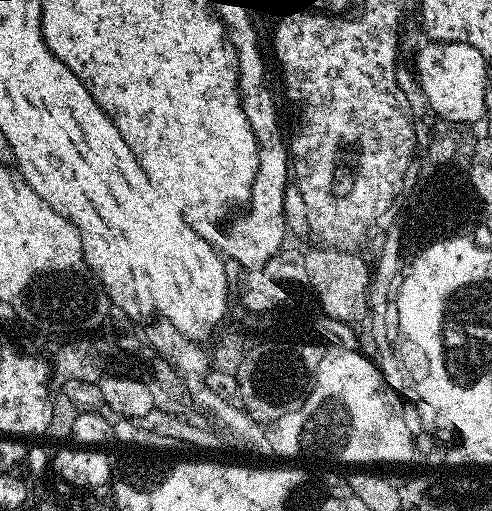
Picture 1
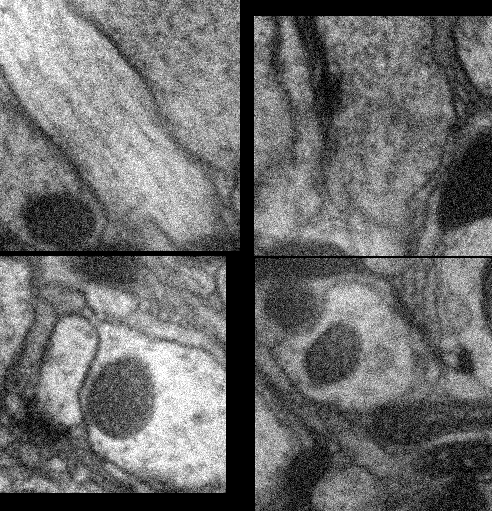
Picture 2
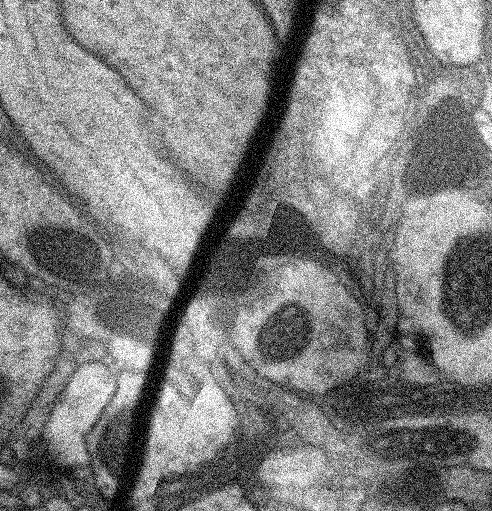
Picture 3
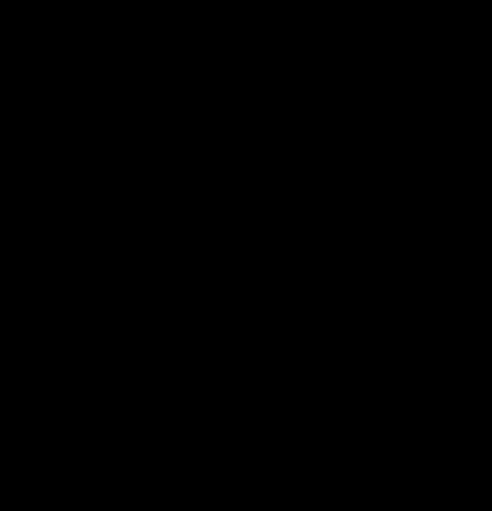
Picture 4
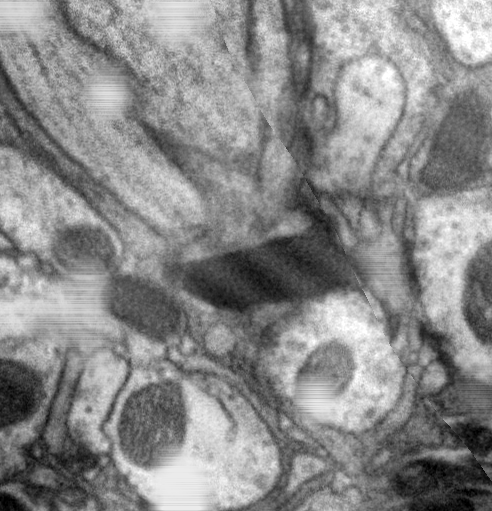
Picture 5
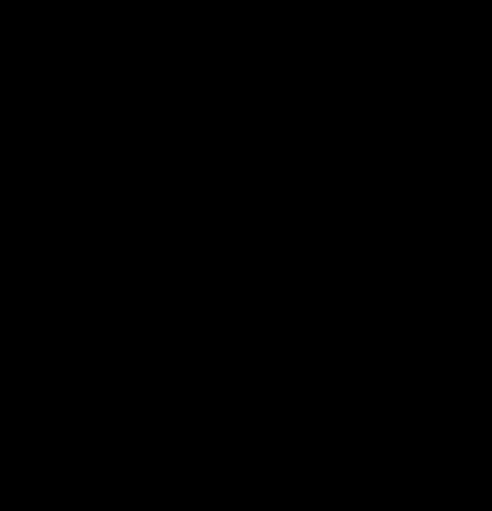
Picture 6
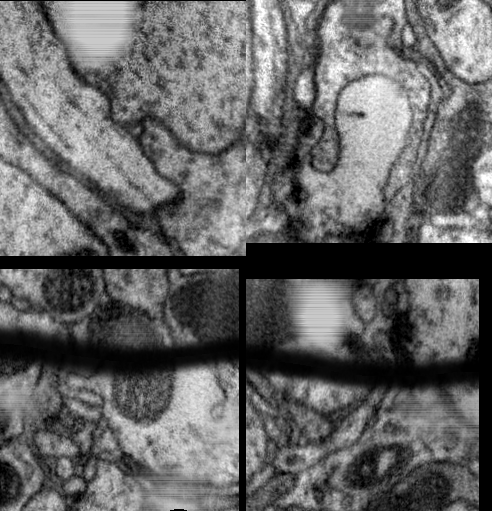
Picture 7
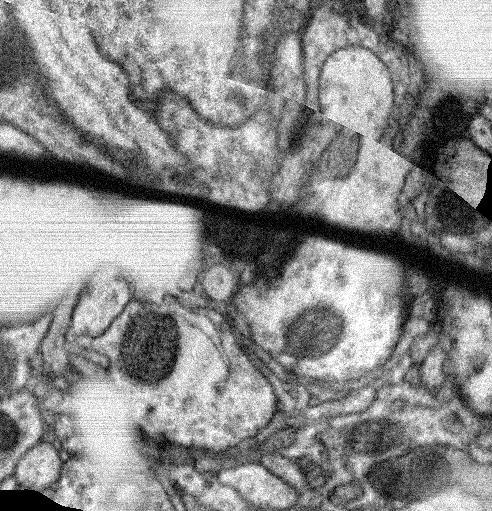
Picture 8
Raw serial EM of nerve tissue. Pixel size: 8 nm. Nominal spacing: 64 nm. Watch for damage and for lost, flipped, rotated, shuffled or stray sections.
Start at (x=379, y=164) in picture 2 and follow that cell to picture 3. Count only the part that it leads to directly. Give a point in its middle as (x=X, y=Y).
(x=347, y=91)

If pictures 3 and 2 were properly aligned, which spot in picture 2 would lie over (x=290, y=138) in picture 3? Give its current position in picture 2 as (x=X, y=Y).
(x=346, y=139)

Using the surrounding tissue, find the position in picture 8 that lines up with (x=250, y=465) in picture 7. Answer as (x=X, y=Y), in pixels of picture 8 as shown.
(x=256, y=422)

